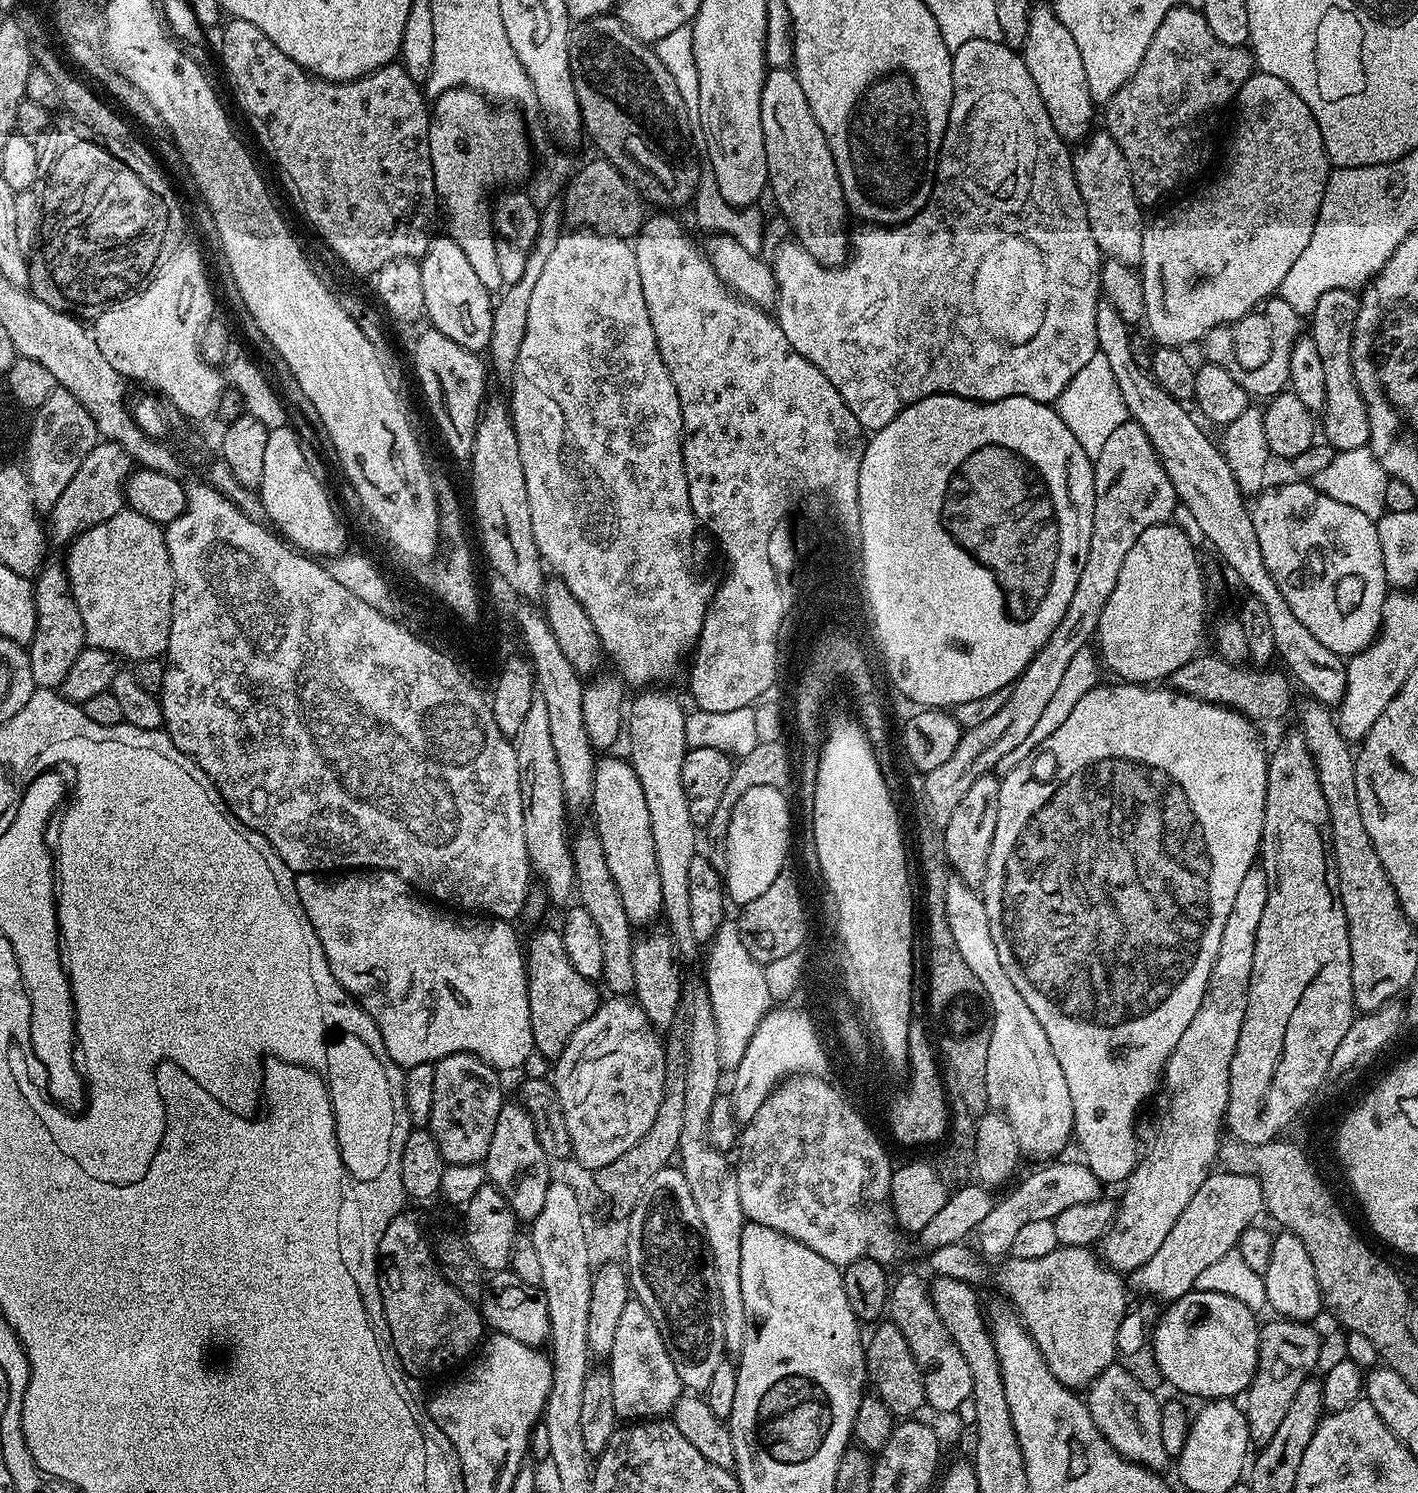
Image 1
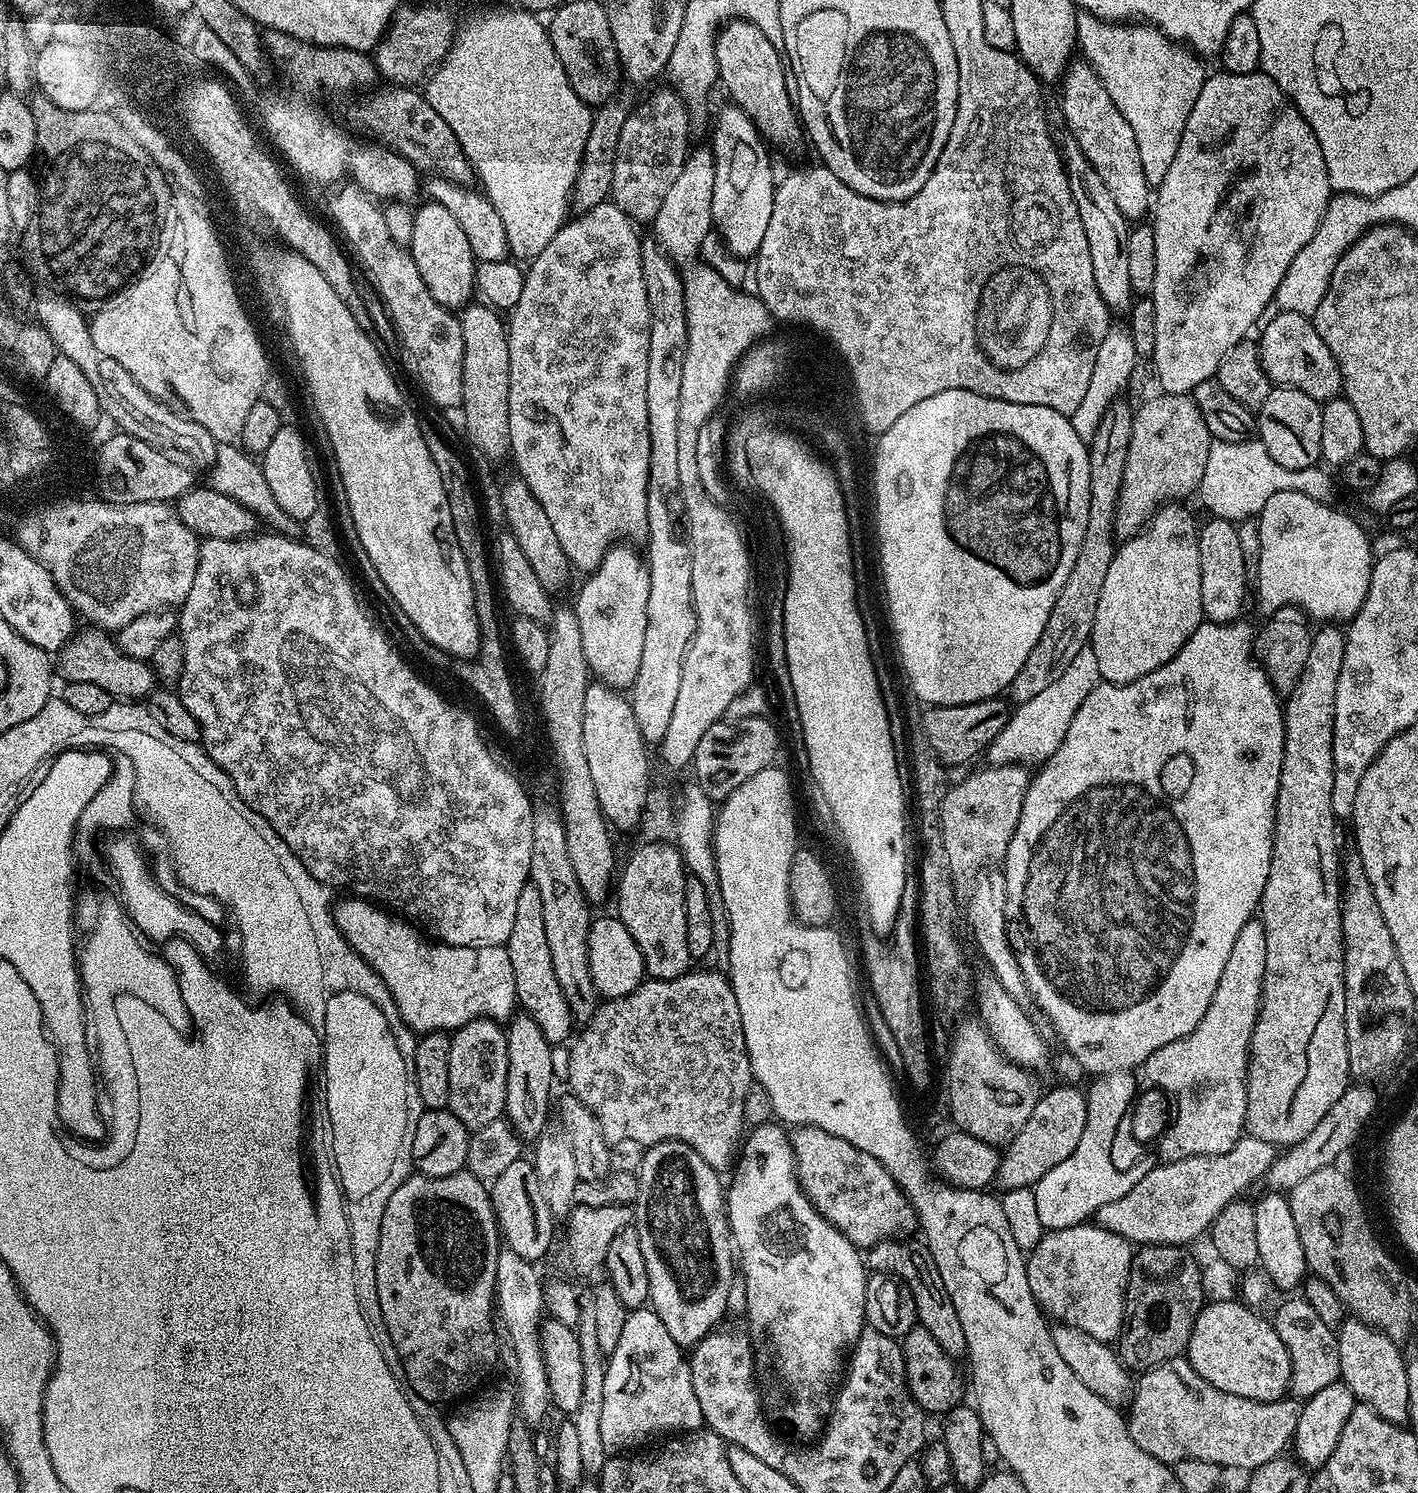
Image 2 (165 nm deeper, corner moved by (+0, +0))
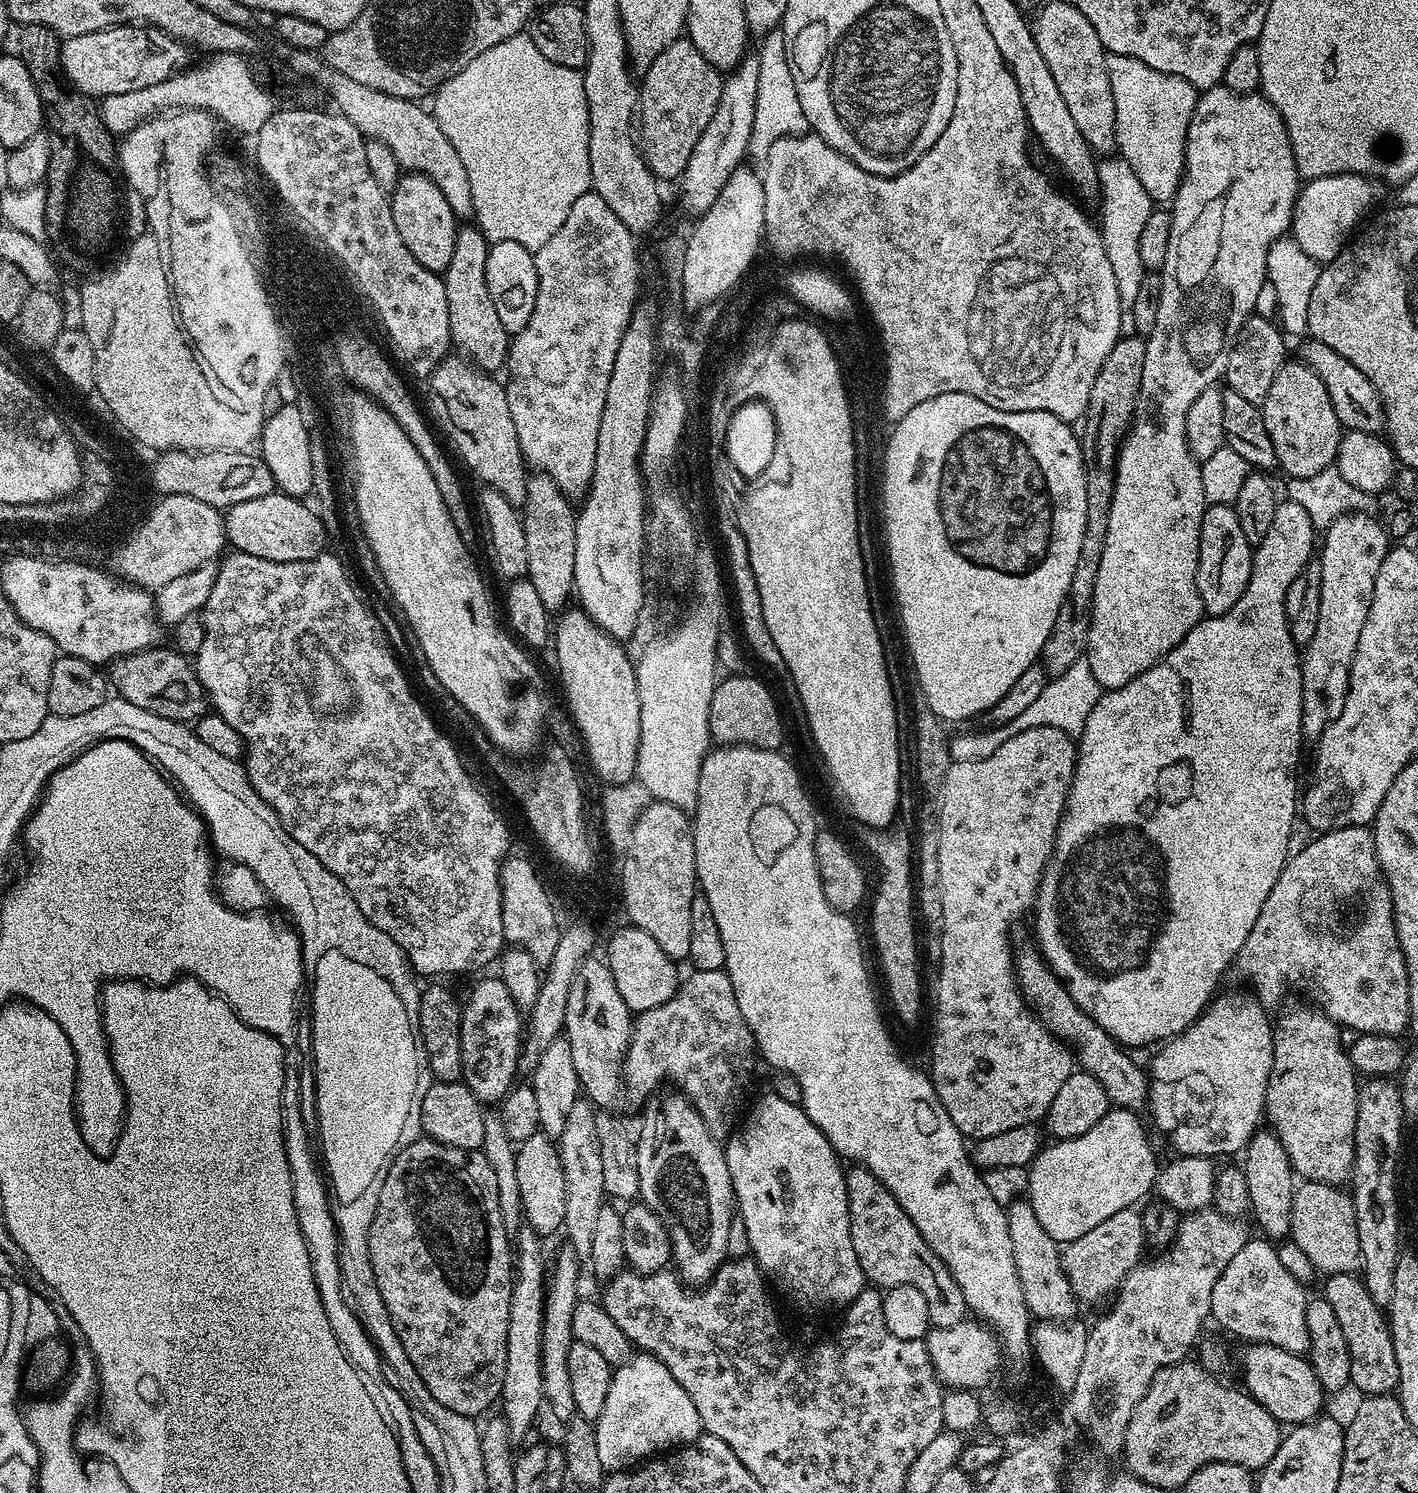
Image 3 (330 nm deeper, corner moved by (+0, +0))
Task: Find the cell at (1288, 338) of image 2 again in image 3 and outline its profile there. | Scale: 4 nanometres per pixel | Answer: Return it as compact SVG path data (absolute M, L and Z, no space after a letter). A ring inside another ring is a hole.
M1311 338L1304 341L1299 359L1310 370L1314 370L1318 378L1322 378L1322 386L1326 386L1326 394L1330 394L1330 406L1334 406L1334 414L1340 425L1353 432L1379 433L1384 428L1384 407L1380 404L1370 378L1366 378L1366 374L1362 374L1362 370L1357 370L1351 362L1346 362L1342 354L1330 350L1326 342Z

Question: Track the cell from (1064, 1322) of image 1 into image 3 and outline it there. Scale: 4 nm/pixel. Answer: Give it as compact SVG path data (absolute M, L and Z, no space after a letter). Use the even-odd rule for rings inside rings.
M1130 1207L1118 1210L1118 1214L1106 1218L1106 1222L1101 1222L1094 1226L1094 1230L1082 1234L1082 1238L1074 1238L1063 1245L1060 1265L1064 1268L1077 1301L1084 1303L1085 1300L1088 1304L1096 1304L1099 1300L1107 1301L1115 1293L1126 1274L1141 1263L1145 1255L1143 1252L1146 1252L1146 1241L1142 1218L1135 1207Z

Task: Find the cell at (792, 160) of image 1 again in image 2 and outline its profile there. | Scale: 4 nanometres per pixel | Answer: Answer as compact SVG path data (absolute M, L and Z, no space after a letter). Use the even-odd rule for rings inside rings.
M743 18L727 21L716 33L716 75L719 83L721 85L724 83L724 88L732 99L729 101L751 118L769 145L777 144L778 147L792 152L800 143L805 143L806 133L800 122L800 113L794 103L793 93L787 90L787 80L790 76L780 53L774 50L774 42L770 42L770 38L766 38L766 34L758 30L758 26Z

